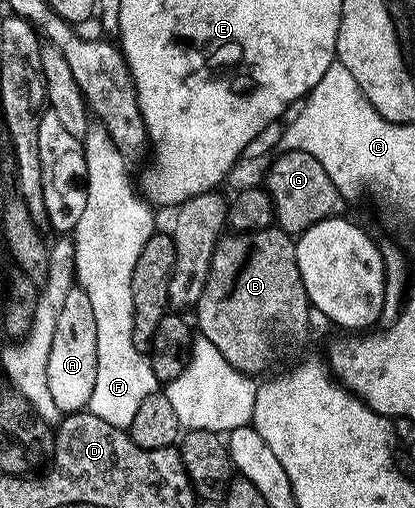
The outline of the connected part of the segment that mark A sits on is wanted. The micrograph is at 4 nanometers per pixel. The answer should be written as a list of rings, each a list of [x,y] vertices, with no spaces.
[[[75,285],[64,296],[64,304],[56,316],[52,348],[48,354],[48,390],[56,400],[59,412],[85,411],[90,404],[92,388],[96,388],[96,316],[88,292]]]

